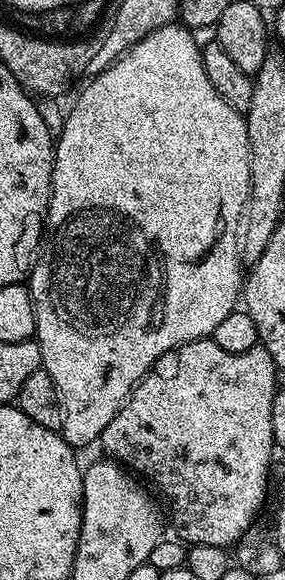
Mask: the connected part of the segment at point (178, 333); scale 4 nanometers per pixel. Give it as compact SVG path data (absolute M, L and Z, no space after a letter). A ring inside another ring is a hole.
M183 24L163 26L131 46L122 57L100 71L81 92L67 111L64 126L55 139L56 159L52 165L52 195L48 201L46 241L39 251L30 275L32 303L36 309L35 341L40 343L42 369L54 380L64 409L62 437L69 446L81 448L95 443L101 432L114 420L136 383L150 367L175 346L212 335L225 316L237 309L242 298L242 282L236 279L241 263L232 258L204 258L223 234L237 233L245 217L252 192L250 180L250 140L245 115L238 113L210 84L210 76L202 64L202 46L192 39L193 31Z

